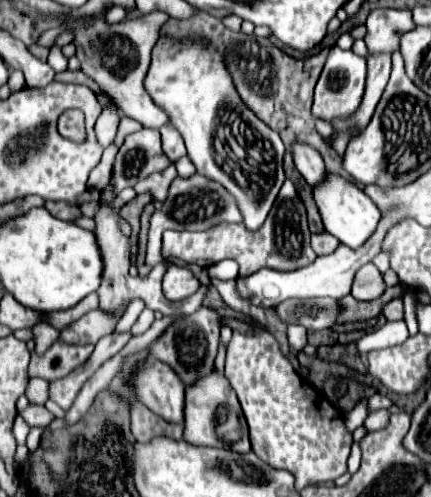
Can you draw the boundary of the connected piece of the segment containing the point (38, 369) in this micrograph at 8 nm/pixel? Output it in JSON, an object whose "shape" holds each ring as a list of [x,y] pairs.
{"shape":[[[56,342],[44,356],[36,356],[36,352],[32,352],[32,360],[30,360],[30,368],[28,368],[28,376],[40,376],[44,380],[58,380],[62,376],[68,376],[74,368],[78,368],[82,362],[86,362],[92,354],[94,346],[86,344],[86,346],[76,346],[76,344],[62,344]]]}

